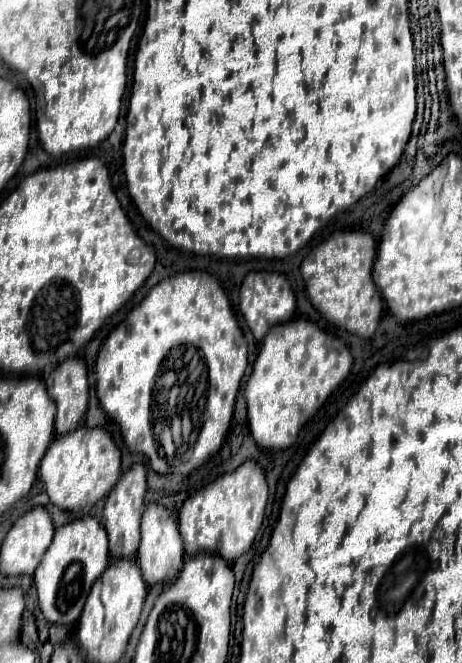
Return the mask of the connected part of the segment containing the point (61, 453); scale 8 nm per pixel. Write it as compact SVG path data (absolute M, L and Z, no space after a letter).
M79 426L67 436L55 434L39 466L41 482L49 500L61 510L75 510L93 506L99 498L115 486L121 475L121 453L115 446L113 436L105 428Z

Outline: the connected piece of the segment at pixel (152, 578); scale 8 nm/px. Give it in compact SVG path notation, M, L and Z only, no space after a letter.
M157 502L147 504L145 510L143 510L143 518L141 518L141 544L139 544L139 550L137 550L137 558L139 558L139 564L141 564L143 578L145 578L145 582L149 586L157 584L157 582L169 584L181 572L181 568L183 568L185 550L183 550L183 540L181 540L177 522L171 516L171 512L165 506L157 504Z

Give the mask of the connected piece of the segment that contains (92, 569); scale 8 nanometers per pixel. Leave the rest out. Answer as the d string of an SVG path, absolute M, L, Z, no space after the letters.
M77 518L73 522L63 524L55 530L53 542L43 554L37 570L35 570L35 588L39 596L39 608L49 622L73 626L83 610L91 584L103 574L103 568L109 562L109 546L105 526L93 518Z

